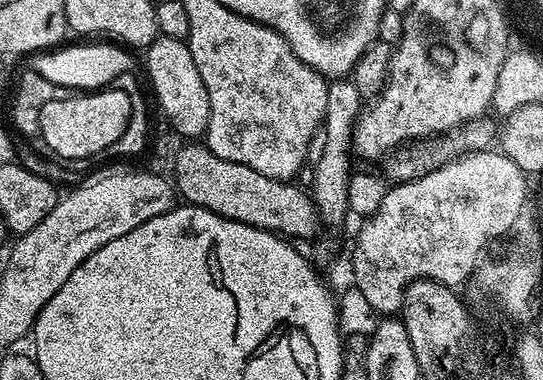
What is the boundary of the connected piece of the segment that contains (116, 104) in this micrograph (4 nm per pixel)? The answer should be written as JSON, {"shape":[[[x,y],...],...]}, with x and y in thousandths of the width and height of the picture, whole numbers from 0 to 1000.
{"shape":[[[195,229],[186,239],[158,239],[149,250],[131,250],[125,261],[103,261],[85,274],[81,292],[74,292],[74,371],[79,371],[107,413],[123,413],[129,424],[151,424],[157,413],[173,413],[179,403],[208,395],[210,382],[228,355],[239,321],[241,247],[232,247],[217,229]]]}

